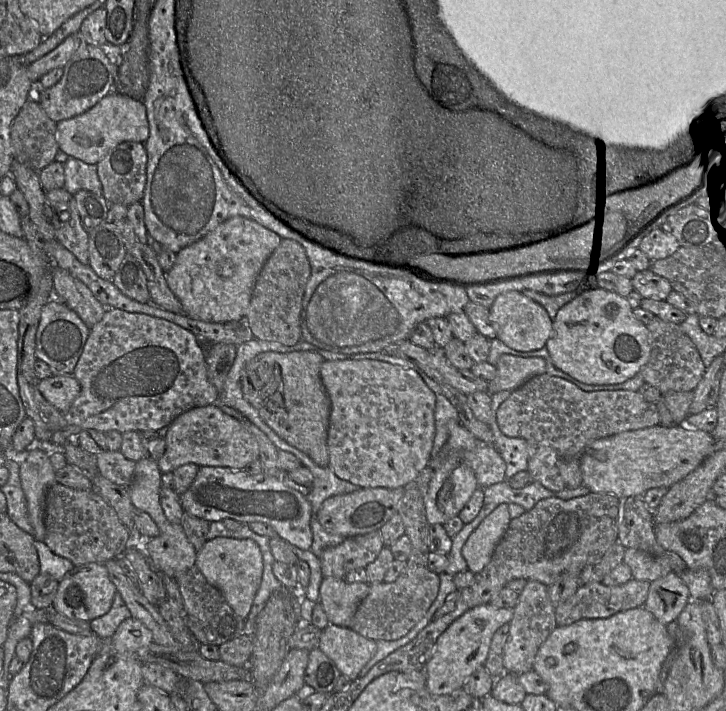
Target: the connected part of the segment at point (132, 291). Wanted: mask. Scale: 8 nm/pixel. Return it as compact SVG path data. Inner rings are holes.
M128 252L112 282L125 296L140 303L150 301L146 275L139 262Z

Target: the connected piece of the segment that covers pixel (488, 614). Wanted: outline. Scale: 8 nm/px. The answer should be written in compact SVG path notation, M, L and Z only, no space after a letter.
M491 604L475 607L457 618L438 638L431 658L426 664L425 687L434 695L455 695L476 670L484 667L493 635L503 626L510 625L513 611L495 608Z

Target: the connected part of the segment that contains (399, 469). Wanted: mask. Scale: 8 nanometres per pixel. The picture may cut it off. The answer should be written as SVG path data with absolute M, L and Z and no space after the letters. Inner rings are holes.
M324 360L320 366L319 374L330 401L327 436L327 449L329 454L328 466L339 479L357 485L360 488L404 488L405 485L416 478L416 476L428 466L432 457L435 438L435 395L415 371L378 360Z

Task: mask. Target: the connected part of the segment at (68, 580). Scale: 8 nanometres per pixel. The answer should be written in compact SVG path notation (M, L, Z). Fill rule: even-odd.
M88 563L74 566L59 582L52 607L72 620L90 622L110 610L116 593L116 586L110 580L108 570L103 564Z

